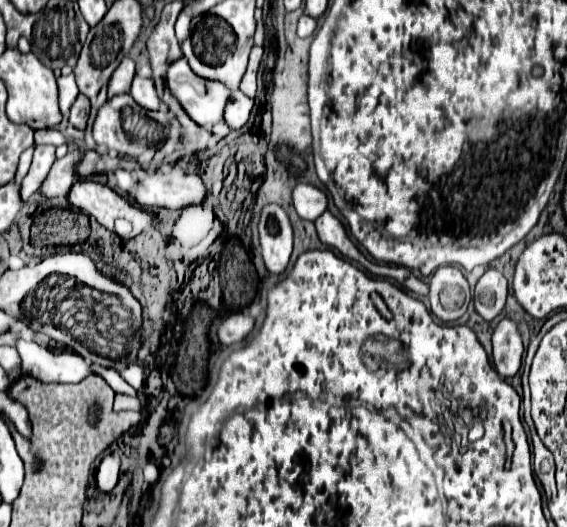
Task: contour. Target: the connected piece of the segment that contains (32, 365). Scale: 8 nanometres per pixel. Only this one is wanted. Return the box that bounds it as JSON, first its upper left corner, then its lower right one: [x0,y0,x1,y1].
[16,339,90,383]

